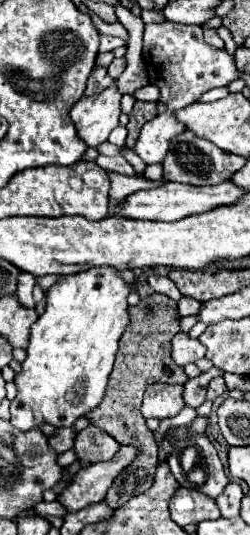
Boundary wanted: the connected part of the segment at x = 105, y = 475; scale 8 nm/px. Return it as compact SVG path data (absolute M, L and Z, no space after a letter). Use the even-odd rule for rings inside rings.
M121 446L119 452L109 462L97 462L89 468L81 468L73 482L59 494L59 504L67 512L77 512L89 504L101 502L115 480L115 476L125 470L137 456L137 450L131 446Z

